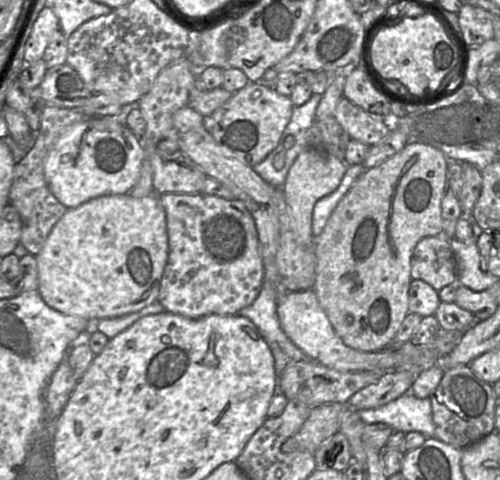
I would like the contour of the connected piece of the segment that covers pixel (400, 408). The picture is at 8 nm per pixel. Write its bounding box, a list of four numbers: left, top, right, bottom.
[357,392,434,437]

